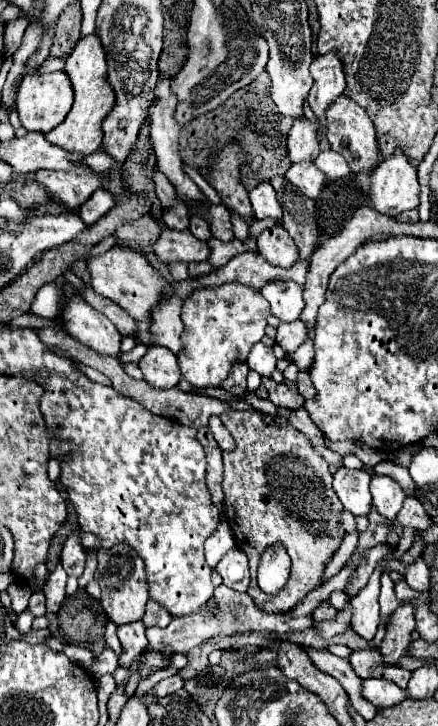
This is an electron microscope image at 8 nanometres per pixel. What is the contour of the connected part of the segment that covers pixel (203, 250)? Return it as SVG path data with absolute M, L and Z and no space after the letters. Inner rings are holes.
M164 228L160 238L156 242L150 242L150 248L154 252L154 256L162 262L202 262L202 260L208 260L208 254L210 254L210 248L206 242L202 240L196 240L190 230L170 230L170 228Z

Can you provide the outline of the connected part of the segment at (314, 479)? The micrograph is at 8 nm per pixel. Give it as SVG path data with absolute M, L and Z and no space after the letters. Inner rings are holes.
M228 410L226 414L220 416L220 420L224 422L224 426L230 430L230 434L236 440L236 448L230 452L224 452L224 482L222 482L224 494L226 494L224 514L232 528L236 546L250 560L252 580L248 586L248 594L252 596L256 608L260 608L262 612L286 614L292 608L296 608L296 604L302 598L306 598L322 582L326 566L330 564L332 556L336 554L336 550L340 548L340 544L346 536L346 530L342 528L344 506L332 488L332 474L328 470L326 460L314 452L312 444L308 442L308 438L302 432L298 432L290 424L286 424L286 426L266 424L262 420L262 416L254 410ZM272 544L282 544L286 548L288 556L292 558L290 580L288 580L286 588L274 596L264 594L256 584L256 568L258 568L260 556Z

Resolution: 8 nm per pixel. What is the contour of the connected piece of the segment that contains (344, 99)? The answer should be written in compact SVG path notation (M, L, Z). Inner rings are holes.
M340 94L326 110L326 136L330 140L332 150L346 158L352 172L368 170L368 168L376 166L376 162L378 162L378 144L376 144L374 124L368 118L368 114L356 102L350 102L350 98L346 94Z

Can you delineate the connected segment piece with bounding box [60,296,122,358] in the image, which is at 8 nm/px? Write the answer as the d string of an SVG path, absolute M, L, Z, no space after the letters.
M74 296L62 306L62 322L70 336L96 350L98 354L108 354L118 358L122 346L122 334L114 328L114 324L84 302L82 296Z

